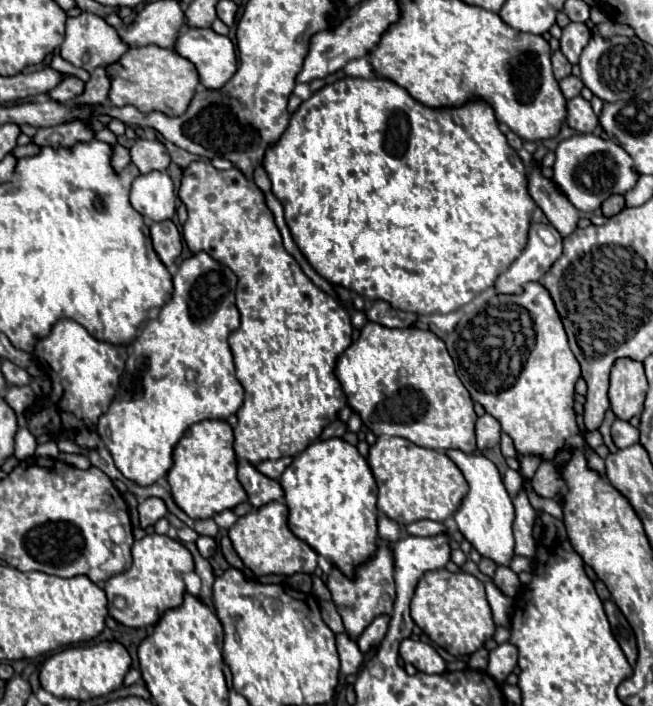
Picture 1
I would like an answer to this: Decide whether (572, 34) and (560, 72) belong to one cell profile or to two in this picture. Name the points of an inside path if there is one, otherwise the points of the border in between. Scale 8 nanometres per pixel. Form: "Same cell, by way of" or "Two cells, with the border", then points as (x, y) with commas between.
Two cells, with the border (559, 51), (562, 52), (562, 54), (564, 54), (564, 56), (568, 59), (568, 62), (570, 62), (570, 64), (572, 65)

